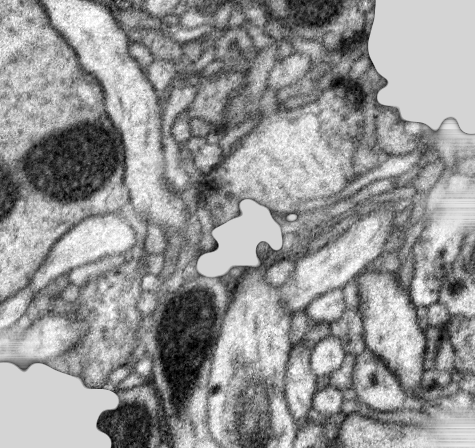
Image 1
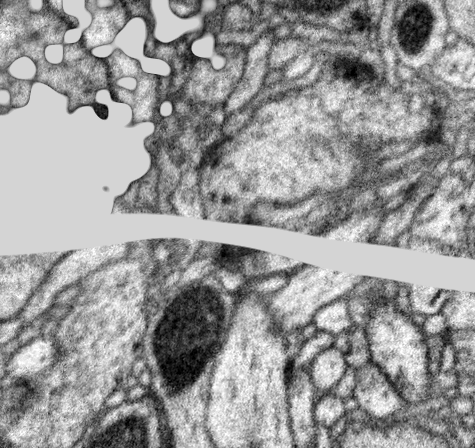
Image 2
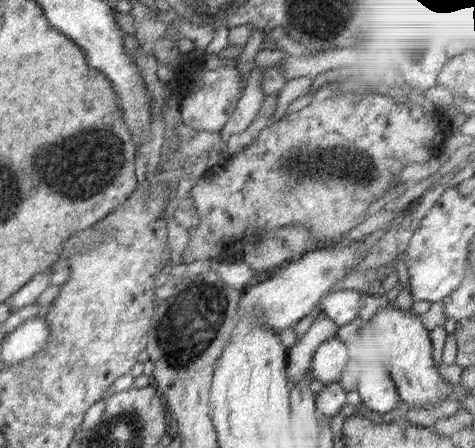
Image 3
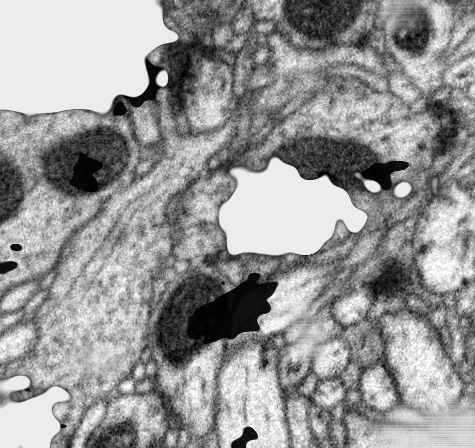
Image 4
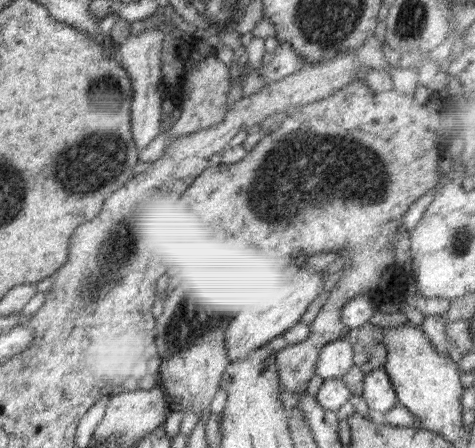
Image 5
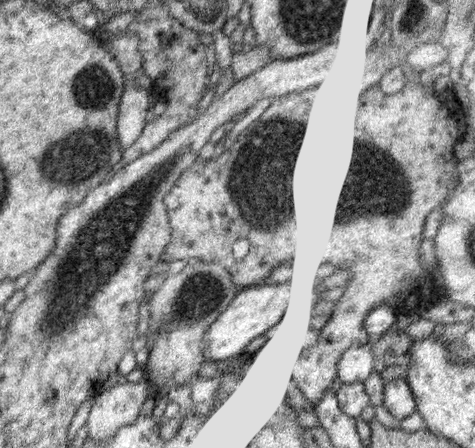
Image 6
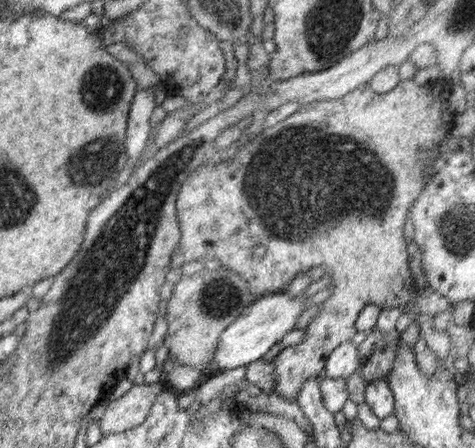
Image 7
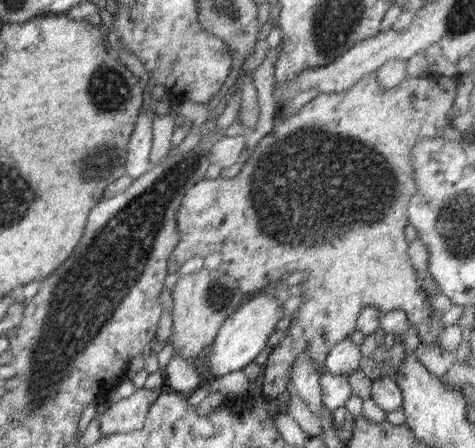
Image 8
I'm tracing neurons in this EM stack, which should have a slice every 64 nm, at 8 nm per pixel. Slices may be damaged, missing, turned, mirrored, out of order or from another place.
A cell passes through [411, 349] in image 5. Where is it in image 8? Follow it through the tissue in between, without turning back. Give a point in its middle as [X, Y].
[437, 414]

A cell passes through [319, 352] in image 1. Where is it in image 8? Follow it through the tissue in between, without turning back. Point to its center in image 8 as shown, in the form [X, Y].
[344, 359]

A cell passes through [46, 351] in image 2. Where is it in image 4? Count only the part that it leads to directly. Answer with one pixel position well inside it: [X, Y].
[21, 340]

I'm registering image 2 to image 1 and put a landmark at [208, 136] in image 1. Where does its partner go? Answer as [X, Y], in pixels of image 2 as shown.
[209, 113]

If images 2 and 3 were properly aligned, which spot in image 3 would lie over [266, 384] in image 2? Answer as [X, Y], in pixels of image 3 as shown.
[267, 373]

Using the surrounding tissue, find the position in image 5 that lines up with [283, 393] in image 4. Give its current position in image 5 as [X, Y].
[287, 396]

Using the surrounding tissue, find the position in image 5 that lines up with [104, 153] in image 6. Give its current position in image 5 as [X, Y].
[120, 159]

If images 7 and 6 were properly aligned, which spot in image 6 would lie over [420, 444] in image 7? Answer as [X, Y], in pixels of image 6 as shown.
[444, 442]

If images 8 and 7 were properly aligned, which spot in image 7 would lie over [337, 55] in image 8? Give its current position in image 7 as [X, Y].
[336, 62]

